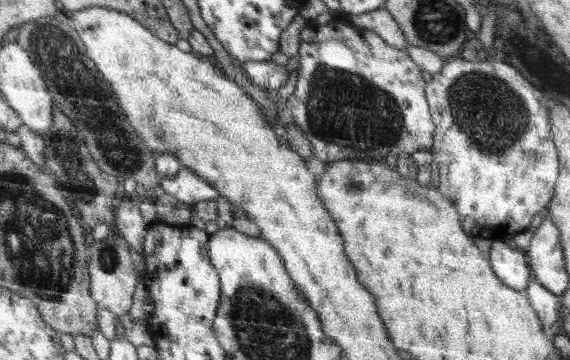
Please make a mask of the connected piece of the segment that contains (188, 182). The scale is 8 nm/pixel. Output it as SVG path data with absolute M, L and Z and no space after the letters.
M184 167L172 178L161 178L160 192L191 205L197 202L215 201L221 197L217 189L205 179Z

